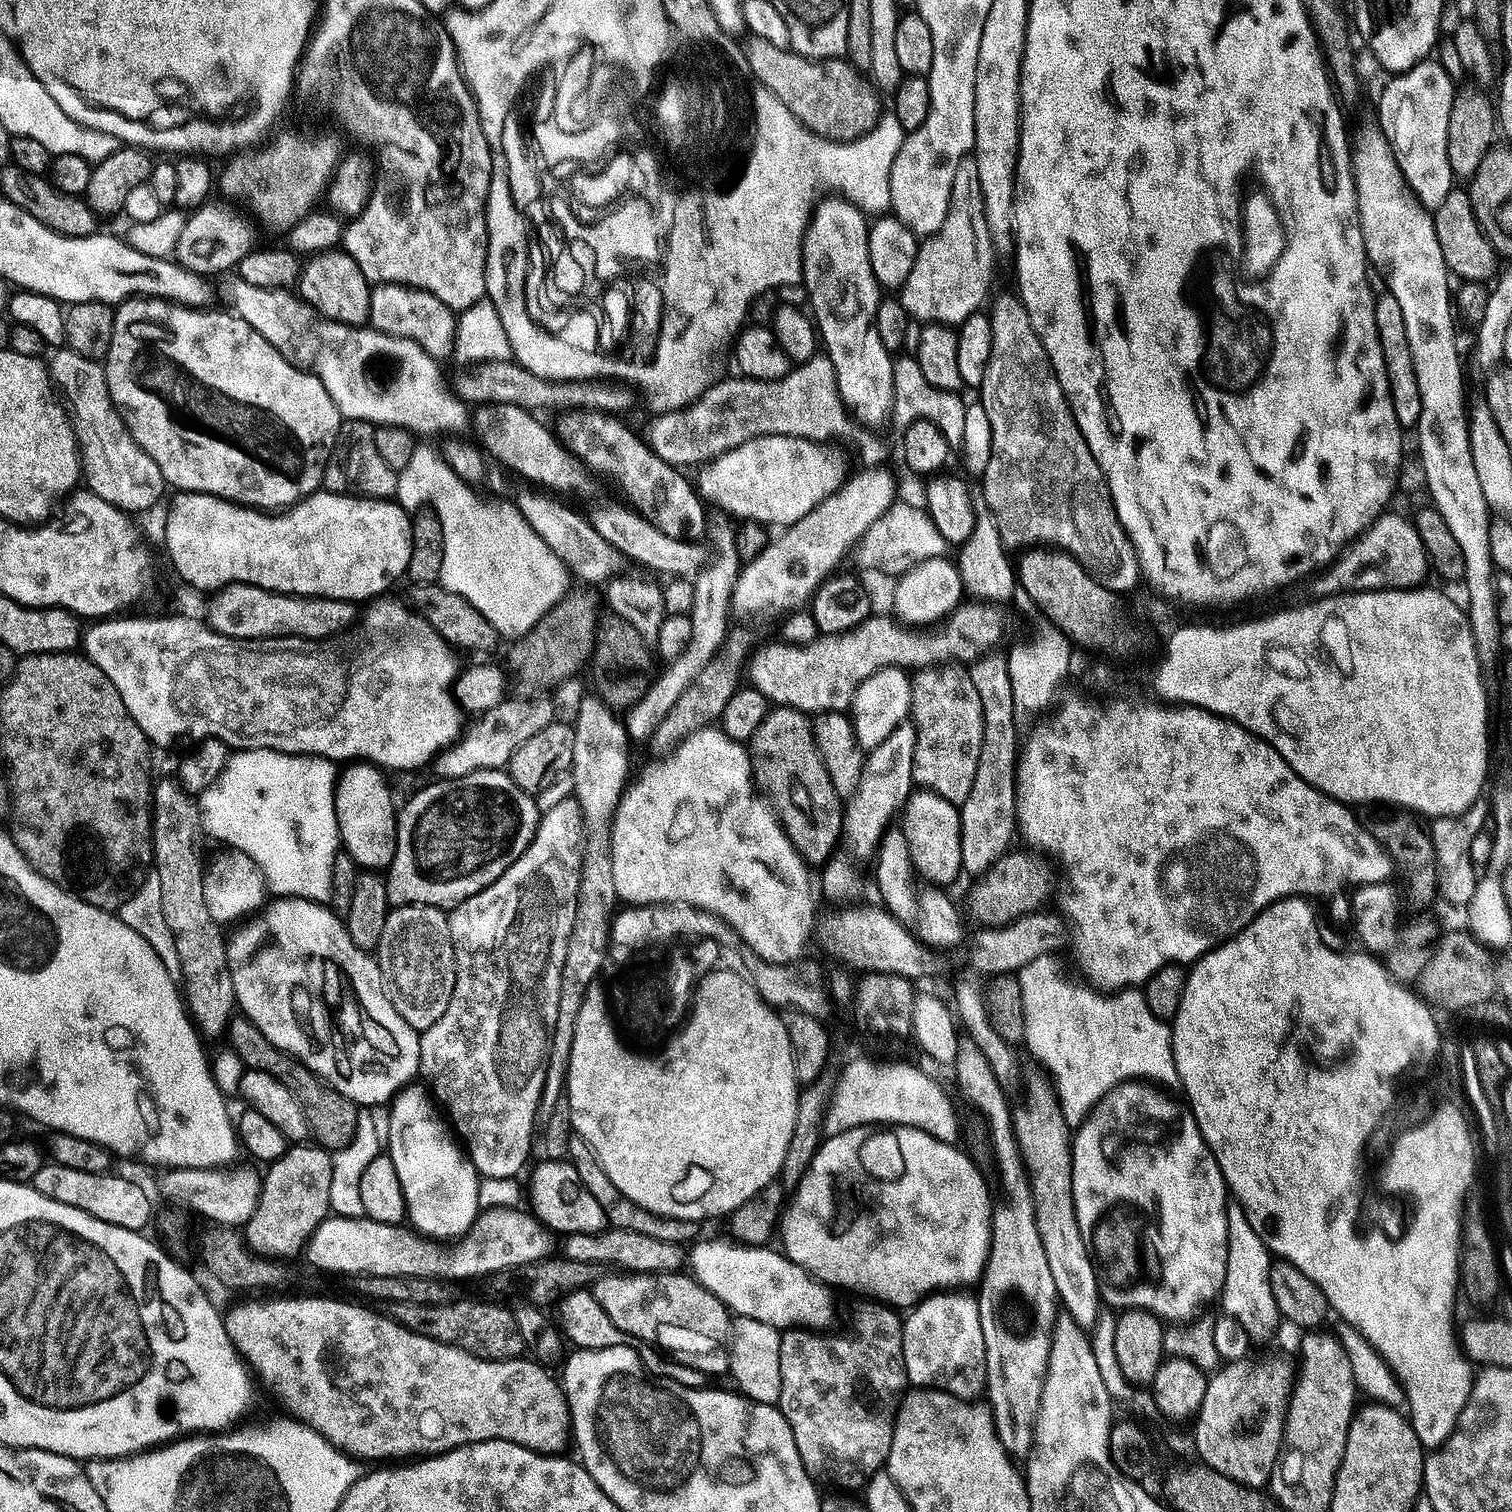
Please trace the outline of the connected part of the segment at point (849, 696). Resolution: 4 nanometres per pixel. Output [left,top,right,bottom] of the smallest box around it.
[746,602,1008,714]

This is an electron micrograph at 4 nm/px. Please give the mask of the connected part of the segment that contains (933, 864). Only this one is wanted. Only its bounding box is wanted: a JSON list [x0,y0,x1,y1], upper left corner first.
[902,790,964,886]

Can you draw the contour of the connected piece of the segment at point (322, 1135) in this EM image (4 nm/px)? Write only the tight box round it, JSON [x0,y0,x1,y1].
[226,1019,361,1153]

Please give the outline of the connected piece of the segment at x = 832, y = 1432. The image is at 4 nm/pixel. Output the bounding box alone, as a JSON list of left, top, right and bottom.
[778,1302,909,1494]

